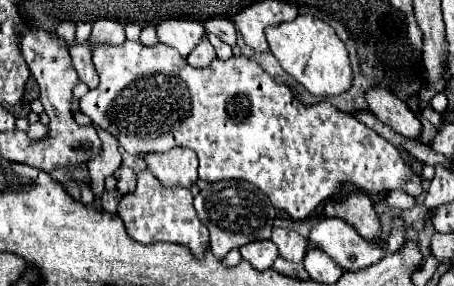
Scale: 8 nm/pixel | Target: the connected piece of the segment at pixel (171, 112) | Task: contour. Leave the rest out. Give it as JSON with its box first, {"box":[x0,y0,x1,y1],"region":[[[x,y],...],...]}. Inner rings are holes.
{"box":[80,40,422,220],"region":[[[126,40],[124,44],[120,46],[98,46],[94,48],[92,52],[92,60],[94,60],[94,66],[98,70],[98,76],[100,76],[100,84],[90,90],[82,100],[80,100],[80,110],[92,120],[96,122],[100,128],[108,130],[116,140],[118,144],[128,150],[130,154],[144,154],[144,152],[166,152],[174,146],[186,146],[190,150],[196,152],[198,156],[198,172],[200,172],[200,178],[206,180],[206,182],[218,182],[218,180],[230,180],[230,178],[240,178],[240,180],[246,180],[246,182],[252,182],[256,184],[262,192],[266,192],[274,204],[274,208],[282,208],[286,210],[294,220],[304,220],[310,216],[310,212],[318,206],[318,204],[324,204],[328,200],[332,200],[336,196],[336,192],[340,190],[340,186],[344,182],[356,186],[358,190],[362,192],[368,192],[368,194],[384,194],[384,192],[394,192],[394,190],[402,190],[410,196],[420,196],[422,194],[422,176],[416,174],[400,156],[400,150],[396,146],[392,146],[390,142],[386,142],[382,136],[378,136],[374,130],[366,128],[364,124],[360,124],[356,118],[352,118],[348,112],[342,112],[338,110],[336,106],[332,106],[330,102],[318,102],[314,106],[306,106],[302,104],[294,94],[292,90],[286,86],[286,84],[278,84],[274,82],[272,76],[268,76],[258,62],[246,58],[246,56],[232,56],[228,60],[214,60],[210,66],[206,68],[194,68],[186,62],[186,58],[182,58],[178,52],[174,52],[174,48],[166,48],[164,44],[154,44],[154,46],[142,46],[140,42],[130,42]]]}

